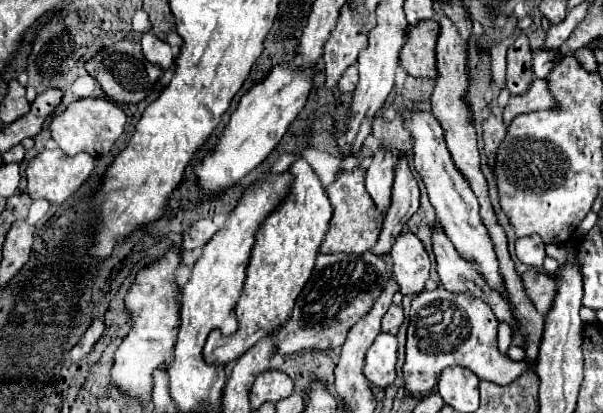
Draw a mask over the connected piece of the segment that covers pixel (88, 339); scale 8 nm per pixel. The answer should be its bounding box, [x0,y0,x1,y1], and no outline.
[71,320,105,362]

